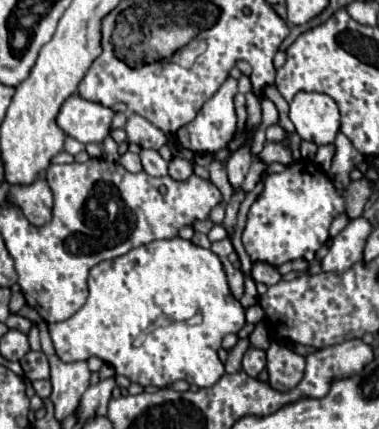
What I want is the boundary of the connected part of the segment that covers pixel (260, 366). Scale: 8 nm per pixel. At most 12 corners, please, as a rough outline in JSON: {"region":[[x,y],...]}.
{"region":[[249,347],[243,371],[257,377],[265,369],[265,351]]}

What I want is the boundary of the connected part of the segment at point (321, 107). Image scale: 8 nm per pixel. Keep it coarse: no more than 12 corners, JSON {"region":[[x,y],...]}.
{"region":[[299,91],[289,119],[301,139],[333,143],[337,103]]}

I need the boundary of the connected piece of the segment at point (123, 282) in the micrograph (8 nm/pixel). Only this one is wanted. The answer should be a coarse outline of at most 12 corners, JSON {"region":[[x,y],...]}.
{"region":[[181,237],[101,261],[61,361],[143,387],[225,375],[245,309]]}

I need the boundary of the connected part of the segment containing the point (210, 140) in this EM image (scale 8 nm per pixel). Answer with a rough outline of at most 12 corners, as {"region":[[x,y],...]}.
{"region":[[229,77],[177,141],[197,153],[225,149],[235,133]]}

